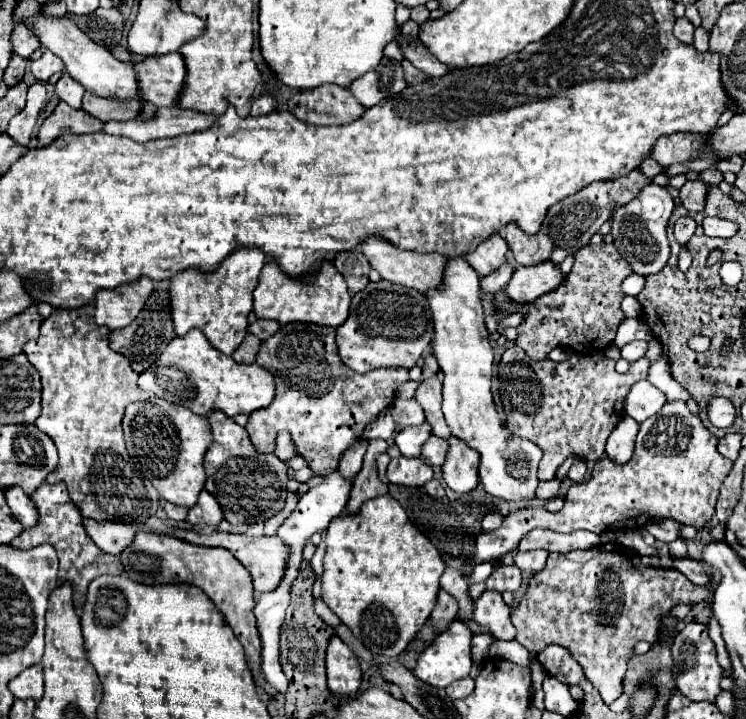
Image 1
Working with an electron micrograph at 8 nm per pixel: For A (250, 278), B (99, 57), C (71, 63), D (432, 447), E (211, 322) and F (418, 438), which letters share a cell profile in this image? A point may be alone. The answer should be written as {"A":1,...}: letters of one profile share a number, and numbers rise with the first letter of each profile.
{"A":1,"B":2,"C":2,"D":3,"E":1,"F":4}

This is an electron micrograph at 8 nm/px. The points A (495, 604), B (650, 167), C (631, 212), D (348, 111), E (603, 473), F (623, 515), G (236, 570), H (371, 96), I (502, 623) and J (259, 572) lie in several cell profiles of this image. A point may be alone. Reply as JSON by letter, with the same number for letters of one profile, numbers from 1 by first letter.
{"A":1,"B":2,"C":3,"D":4,"E":5,"F":5,"G":6,"H":7,"I":1,"J":8}

